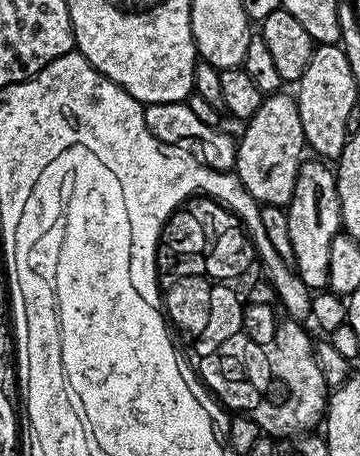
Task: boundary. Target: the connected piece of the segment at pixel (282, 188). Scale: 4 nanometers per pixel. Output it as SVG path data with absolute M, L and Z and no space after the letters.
M286 92L268 94L263 97L260 108L256 108L256 116L252 116L245 123L246 131L242 139L237 139L236 160L234 161L233 173L237 174L240 184L252 195L262 206L287 207L292 200L292 192L296 188L296 176L298 169L304 161L302 150L307 149L304 128L300 124L300 112L298 103L293 97L290 98Z

